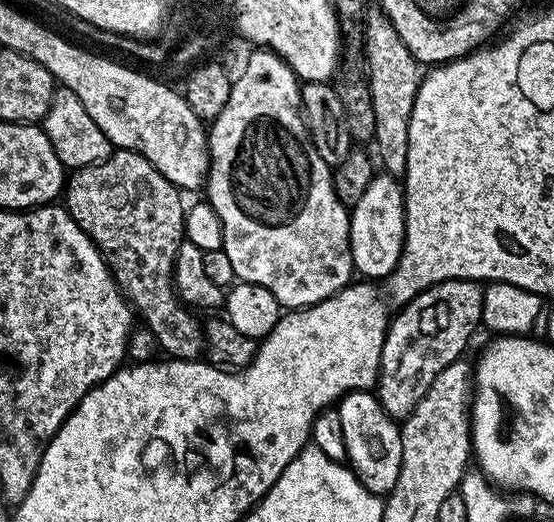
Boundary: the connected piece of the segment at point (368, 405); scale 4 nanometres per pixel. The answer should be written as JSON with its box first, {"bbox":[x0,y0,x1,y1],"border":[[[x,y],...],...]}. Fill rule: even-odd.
{"bbox":[338,390,402,497],"border":[[[371,390],[351,391],[338,404],[342,417],[342,434],[346,436],[347,462],[356,480],[370,493],[384,497],[398,485],[398,469],[402,469],[401,424],[386,413],[379,398]]]}

